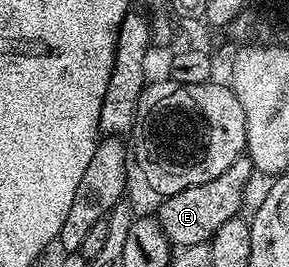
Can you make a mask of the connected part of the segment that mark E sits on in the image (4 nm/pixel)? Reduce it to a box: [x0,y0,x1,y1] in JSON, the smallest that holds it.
[156,155,256,249]

